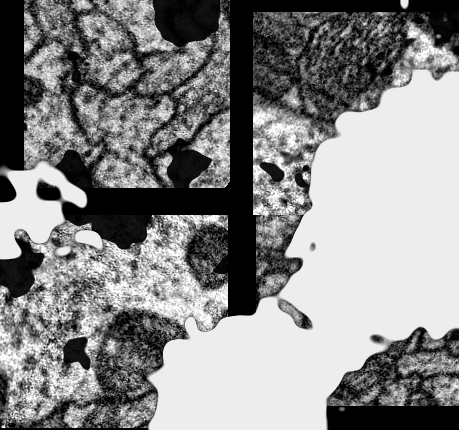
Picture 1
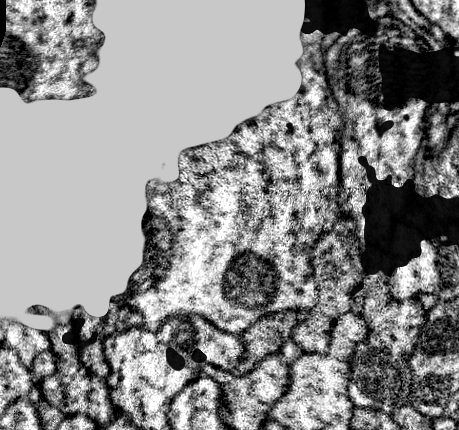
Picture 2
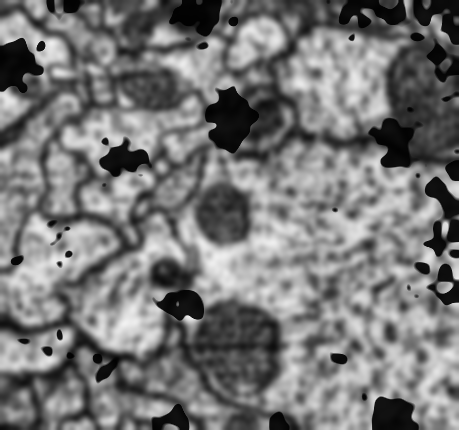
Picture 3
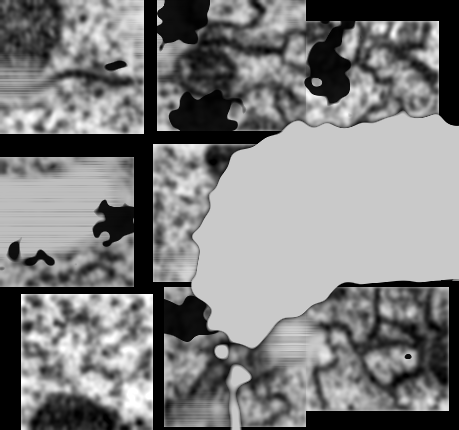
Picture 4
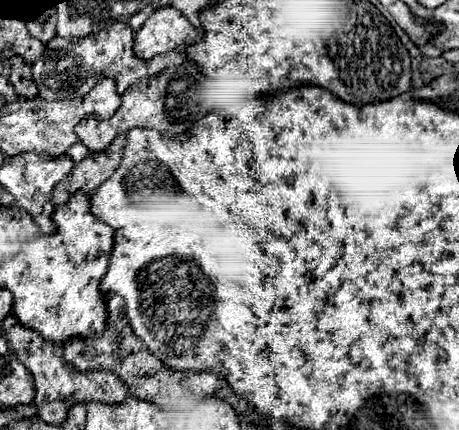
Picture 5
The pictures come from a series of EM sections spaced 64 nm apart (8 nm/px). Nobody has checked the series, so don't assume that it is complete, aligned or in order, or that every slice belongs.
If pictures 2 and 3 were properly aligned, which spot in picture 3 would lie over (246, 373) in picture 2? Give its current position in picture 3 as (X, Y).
(139, 209)

